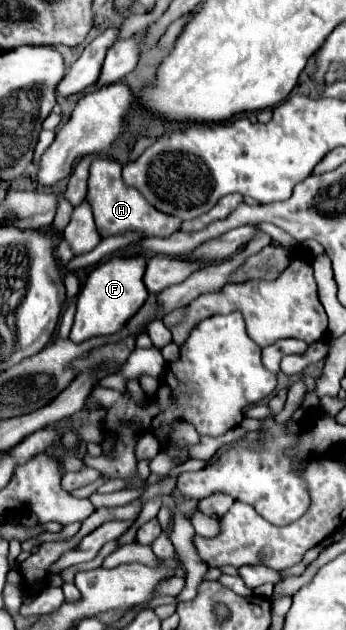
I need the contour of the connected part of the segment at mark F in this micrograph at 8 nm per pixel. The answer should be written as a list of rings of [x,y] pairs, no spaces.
[[[112,256],[108,262],[102,262],[100,266],[96,266],[90,272],[82,292],[78,294],[78,310],[76,310],[74,326],[70,332],[70,340],[80,344],[90,338],[112,336],[120,332],[148,300],[148,290],[144,288],[144,282],[142,282],[144,268],[146,268],[144,256],[132,256],[132,258]]]

